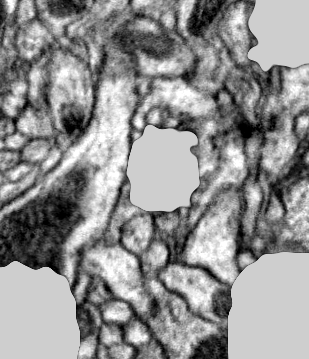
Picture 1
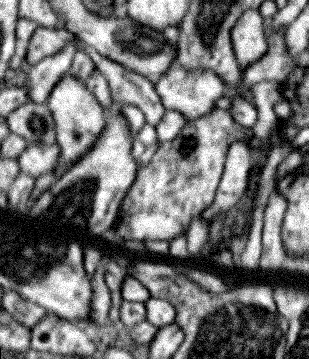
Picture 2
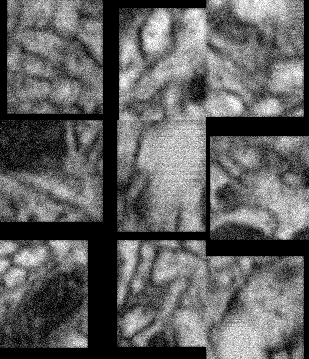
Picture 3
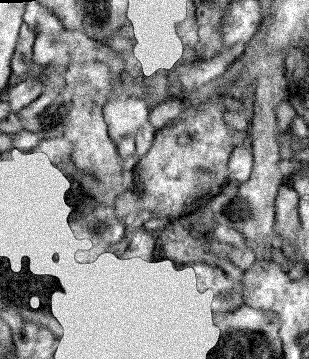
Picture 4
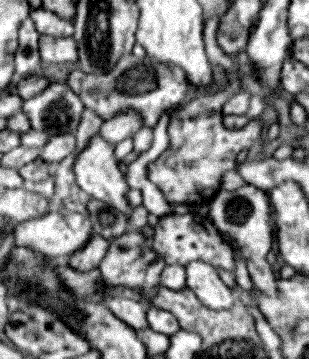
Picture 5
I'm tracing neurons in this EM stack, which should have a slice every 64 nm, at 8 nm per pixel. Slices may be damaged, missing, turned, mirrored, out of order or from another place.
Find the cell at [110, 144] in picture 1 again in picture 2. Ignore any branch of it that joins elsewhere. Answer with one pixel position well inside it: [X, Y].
[32, 243]

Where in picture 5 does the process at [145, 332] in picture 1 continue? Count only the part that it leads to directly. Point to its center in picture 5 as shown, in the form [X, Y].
[184, 345]

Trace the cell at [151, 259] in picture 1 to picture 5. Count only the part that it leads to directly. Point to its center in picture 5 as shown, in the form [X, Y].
[173, 277]

